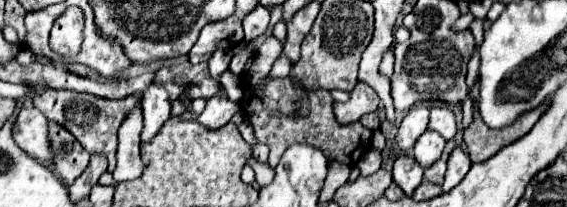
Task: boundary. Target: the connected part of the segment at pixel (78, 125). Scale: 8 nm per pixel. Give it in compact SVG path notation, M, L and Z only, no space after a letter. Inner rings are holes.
M46 89L42 95L34 97L34 107L38 107L46 119L60 123L70 129L72 135L82 143L90 155L102 155L108 159L108 172L112 173L116 165L116 147L118 147L118 129L126 115L142 101L140 93L134 93L126 99L104 99L90 93L76 93L68 89Z

